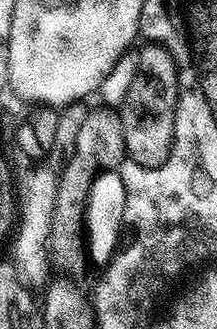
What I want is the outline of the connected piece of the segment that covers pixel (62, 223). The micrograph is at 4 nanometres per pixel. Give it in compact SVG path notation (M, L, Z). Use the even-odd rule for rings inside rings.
M106 105L92 106L87 112L85 122L75 134L75 150L61 169L55 212L51 226L51 246L49 254L51 262L60 272L79 277L86 267L89 267L87 241L84 232L86 205L89 201L93 181L100 172L114 171L125 163L125 137L121 129L121 117L118 110Z

